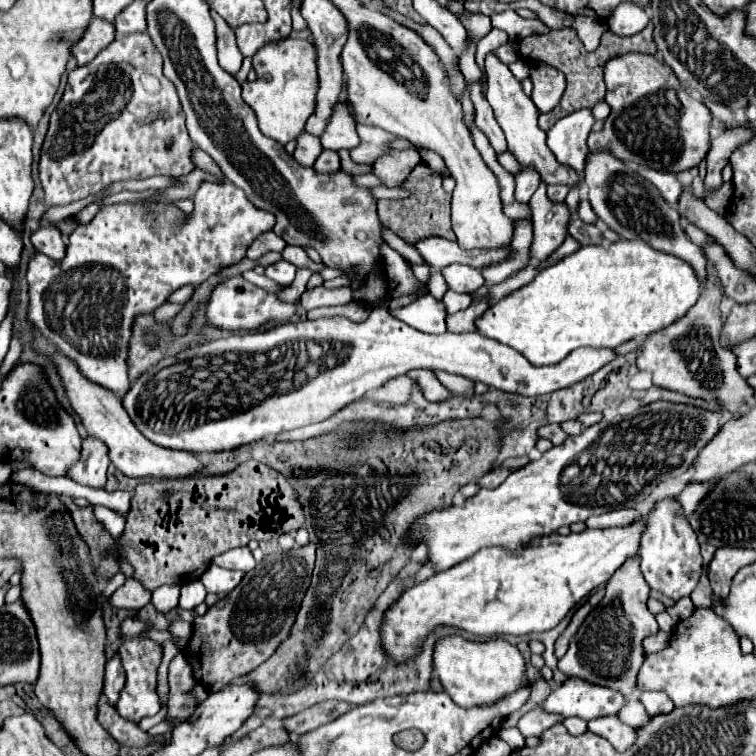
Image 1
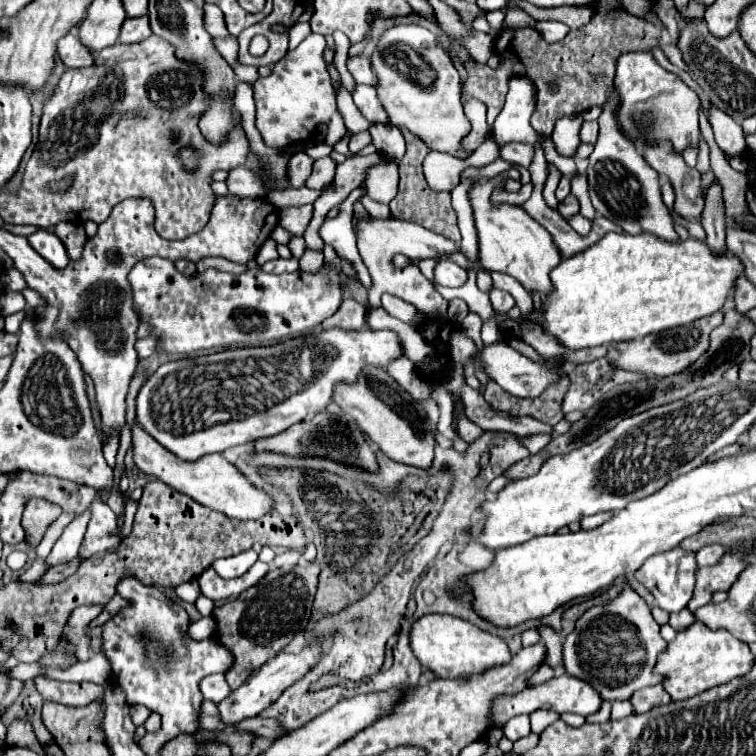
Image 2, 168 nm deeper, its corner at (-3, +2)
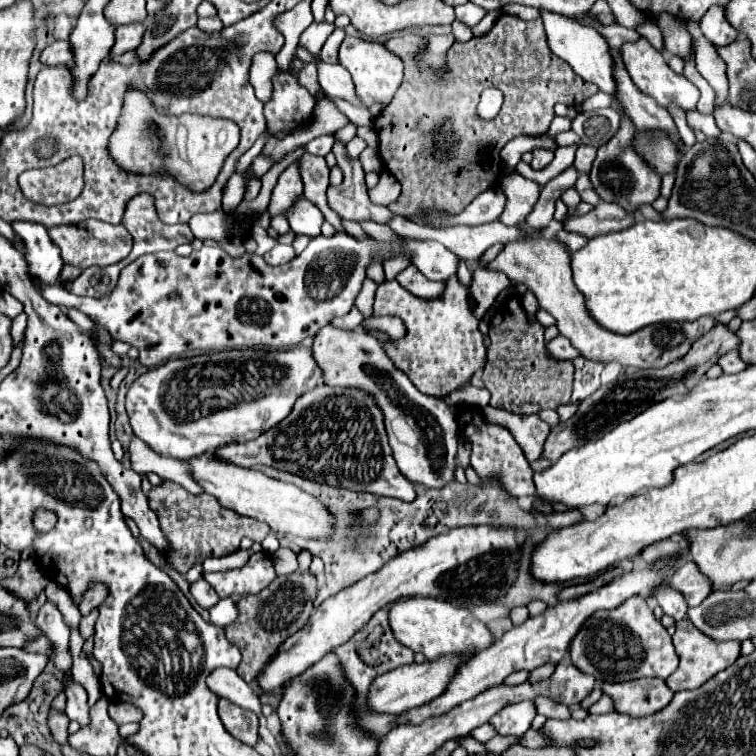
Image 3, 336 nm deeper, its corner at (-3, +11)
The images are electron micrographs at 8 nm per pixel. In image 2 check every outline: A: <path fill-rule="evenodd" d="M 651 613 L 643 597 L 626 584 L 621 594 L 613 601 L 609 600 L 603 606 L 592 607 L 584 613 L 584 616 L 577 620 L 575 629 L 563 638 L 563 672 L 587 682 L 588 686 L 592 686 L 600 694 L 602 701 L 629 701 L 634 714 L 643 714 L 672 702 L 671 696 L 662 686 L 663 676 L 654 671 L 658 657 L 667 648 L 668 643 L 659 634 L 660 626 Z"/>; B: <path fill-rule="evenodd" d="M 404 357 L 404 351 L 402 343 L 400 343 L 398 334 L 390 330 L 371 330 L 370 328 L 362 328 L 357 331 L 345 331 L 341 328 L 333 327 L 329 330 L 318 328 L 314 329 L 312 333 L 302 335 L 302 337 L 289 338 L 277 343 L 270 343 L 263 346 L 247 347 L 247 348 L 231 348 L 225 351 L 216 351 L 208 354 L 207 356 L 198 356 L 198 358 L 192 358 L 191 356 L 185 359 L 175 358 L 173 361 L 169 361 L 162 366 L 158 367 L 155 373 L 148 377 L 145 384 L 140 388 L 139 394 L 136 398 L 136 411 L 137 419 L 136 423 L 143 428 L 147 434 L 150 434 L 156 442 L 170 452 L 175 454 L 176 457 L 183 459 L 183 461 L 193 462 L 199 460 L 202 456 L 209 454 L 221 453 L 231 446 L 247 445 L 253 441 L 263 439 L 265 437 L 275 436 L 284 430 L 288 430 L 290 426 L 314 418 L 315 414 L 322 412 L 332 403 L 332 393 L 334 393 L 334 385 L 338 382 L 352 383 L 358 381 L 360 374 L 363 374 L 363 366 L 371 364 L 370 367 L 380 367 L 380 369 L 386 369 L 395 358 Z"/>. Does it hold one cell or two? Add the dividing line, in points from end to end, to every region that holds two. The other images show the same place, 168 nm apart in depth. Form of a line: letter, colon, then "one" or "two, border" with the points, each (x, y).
A: two, border (661, 684), (647, 685), (637, 689), (628, 698), (629, 700)
B: one

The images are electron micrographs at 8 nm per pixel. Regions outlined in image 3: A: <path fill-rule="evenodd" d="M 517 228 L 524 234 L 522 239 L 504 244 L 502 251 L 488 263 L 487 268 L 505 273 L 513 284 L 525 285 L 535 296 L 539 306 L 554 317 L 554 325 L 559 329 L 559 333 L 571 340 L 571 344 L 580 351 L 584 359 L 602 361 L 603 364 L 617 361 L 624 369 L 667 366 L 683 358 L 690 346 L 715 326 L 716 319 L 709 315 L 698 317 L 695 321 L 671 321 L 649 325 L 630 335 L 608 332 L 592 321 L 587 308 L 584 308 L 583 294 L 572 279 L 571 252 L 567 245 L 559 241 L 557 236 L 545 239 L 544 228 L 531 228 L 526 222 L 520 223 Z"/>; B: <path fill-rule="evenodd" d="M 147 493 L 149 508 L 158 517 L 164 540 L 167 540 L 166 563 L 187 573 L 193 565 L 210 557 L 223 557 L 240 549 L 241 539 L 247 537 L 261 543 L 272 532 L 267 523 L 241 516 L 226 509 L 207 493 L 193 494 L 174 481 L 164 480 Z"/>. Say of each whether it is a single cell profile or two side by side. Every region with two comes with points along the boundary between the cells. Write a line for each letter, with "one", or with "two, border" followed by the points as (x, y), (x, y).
A: one
B: one

